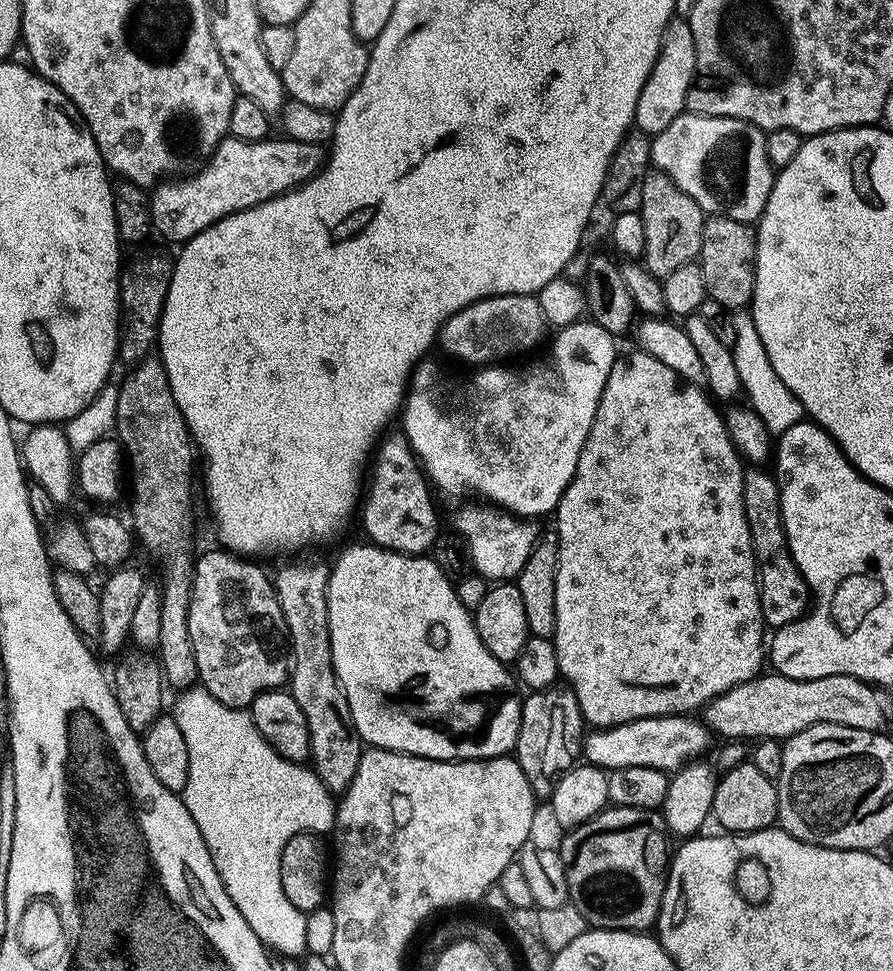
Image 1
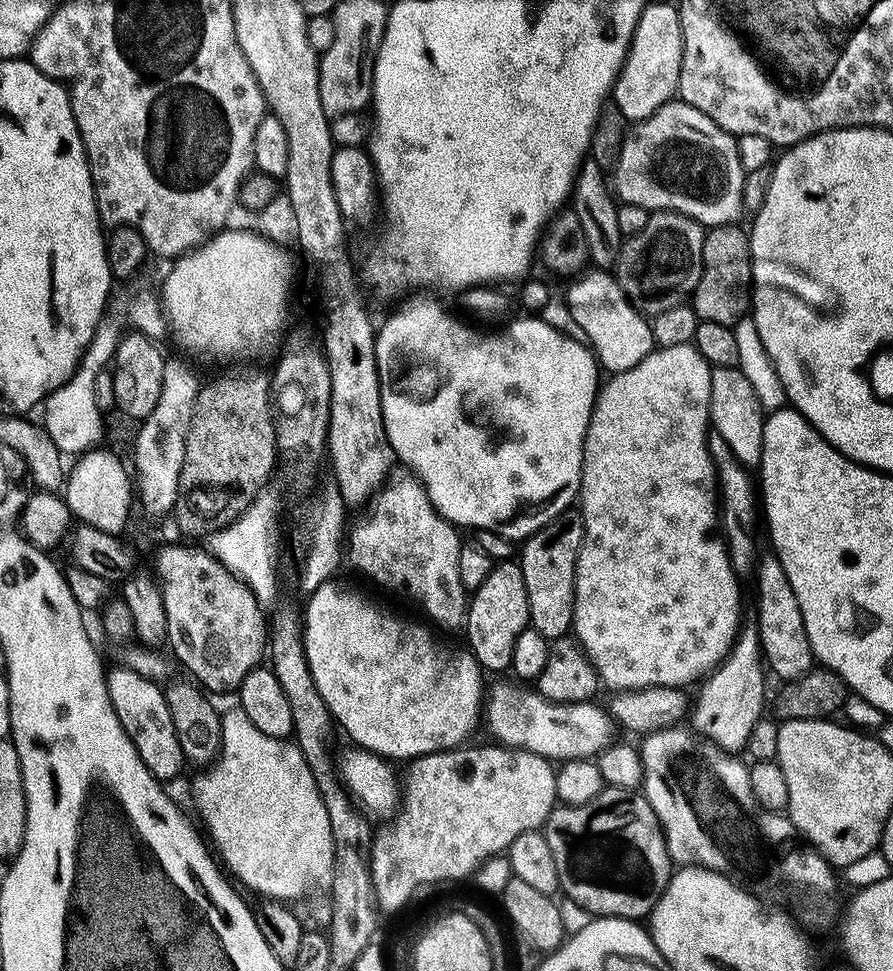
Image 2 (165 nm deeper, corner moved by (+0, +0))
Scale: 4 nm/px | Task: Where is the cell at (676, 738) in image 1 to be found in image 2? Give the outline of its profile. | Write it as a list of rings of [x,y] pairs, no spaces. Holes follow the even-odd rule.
[[[519,683],[496,684],[487,689],[482,720],[495,743],[505,748],[524,748],[553,762],[590,760],[613,743],[614,721],[596,702],[556,704],[539,691],[527,692]]]

